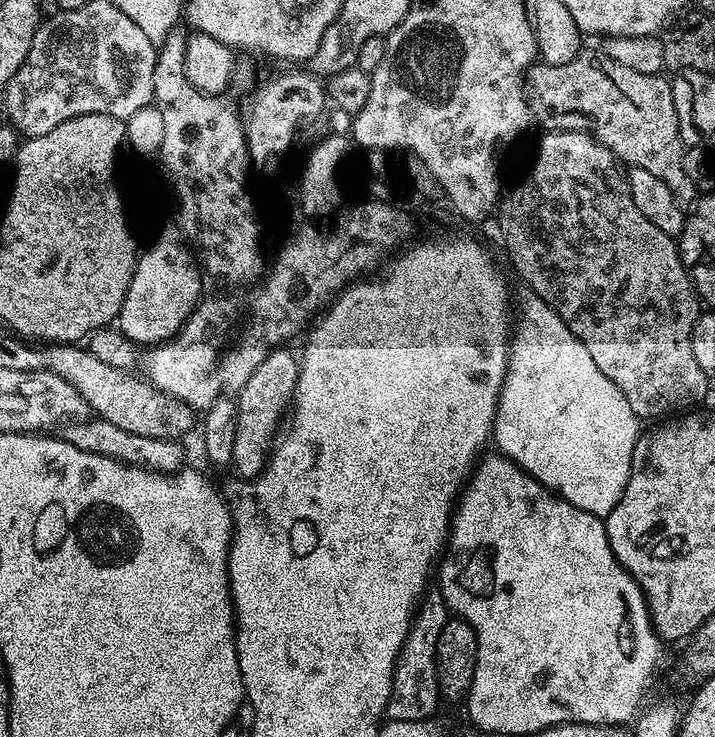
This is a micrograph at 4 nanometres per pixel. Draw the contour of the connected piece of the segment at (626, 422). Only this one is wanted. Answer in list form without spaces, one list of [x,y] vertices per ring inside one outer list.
[[[528,294],[520,312],[518,308],[518,319],[515,321],[510,341],[508,373],[500,391],[500,401],[496,407],[494,444],[500,447],[497,448],[499,455],[507,456],[508,459],[513,460],[518,467],[523,468],[525,472],[529,472],[538,483],[543,484],[545,488],[549,488],[551,492],[556,493],[566,502],[578,506],[584,512],[604,518],[607,517],[610,510],[614,510],[614,506],[618,506],[618,502],[628,485],[628,479],[632,473],[632,455],[638,435],[636,424],[638,425],[638,418],[634,414],[634,410],[630,410],[630,402],[626,402],[622,390],[618,390],[618,386],[614,386],[614,382],[610,382],[610,378],[606,378],[606,374],[602,374],[602,370],[598,370],[598,366],[594,366],[594,358],[590,358],[590,350],[586,350],[584,343],[568,329],[566,322],[562,322],[560,315],[542,297]]]

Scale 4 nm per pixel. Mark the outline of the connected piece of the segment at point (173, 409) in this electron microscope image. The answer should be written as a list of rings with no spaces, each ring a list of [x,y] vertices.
[[[49,343],[43,349],[44,368],[58,378],[70,382],[86,398],[93,413],[99,419],[118,426],[118,430],[133,432],[146,438],[162,438],[179,441],[192,427],[197,427],[197,413],[183,400],[168,396],[153,388],[147,379],[131,376],[131,371],[114,366],[106,366],[106,362],[94,358],[87,347],[76,344]]]

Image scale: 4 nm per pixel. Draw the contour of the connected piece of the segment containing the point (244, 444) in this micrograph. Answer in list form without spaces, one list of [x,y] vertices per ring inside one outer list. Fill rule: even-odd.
[[[290,351],[280,360],[265,358],[241,386],[236,402],[236,429],[234,430],[234,450],[232,451],[233,469],[237,468],[244,476],[255,478],[264,470],[274,448],[274,441],[281,431],[280,419],[293,407],[296,383],[300,377],[297,357]],[[285,411],[285,412],[284,412]],[[277,431],[277,432],[276,432]]]

